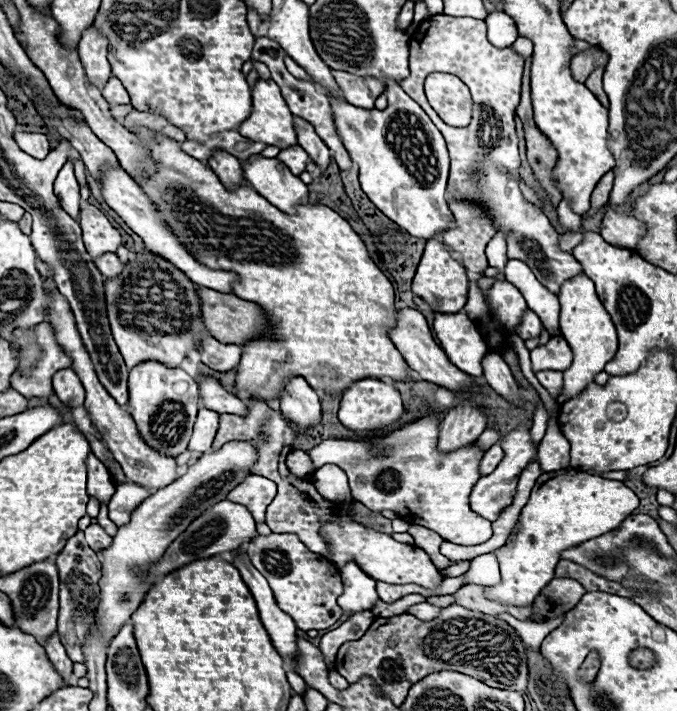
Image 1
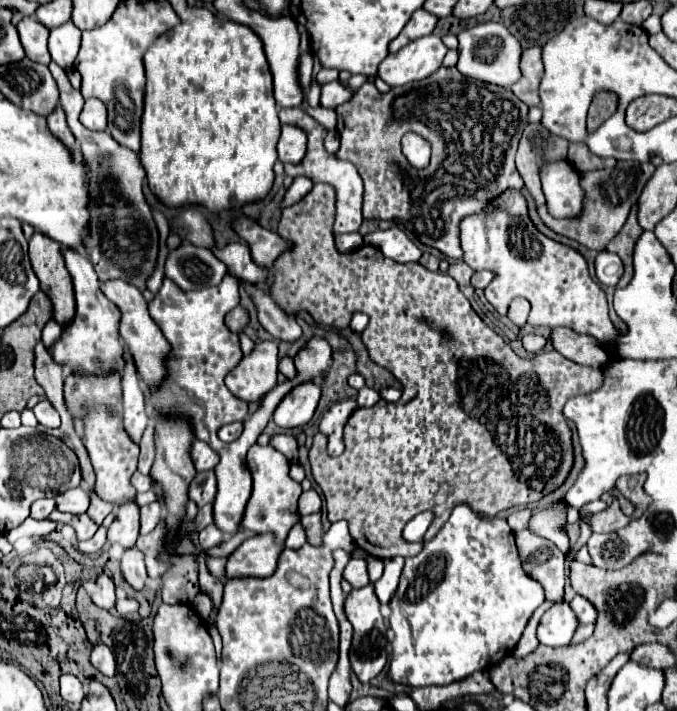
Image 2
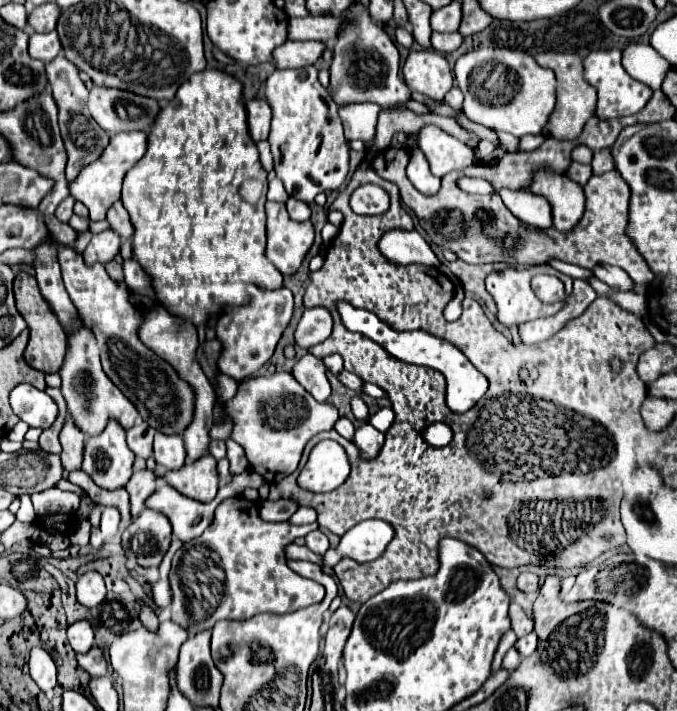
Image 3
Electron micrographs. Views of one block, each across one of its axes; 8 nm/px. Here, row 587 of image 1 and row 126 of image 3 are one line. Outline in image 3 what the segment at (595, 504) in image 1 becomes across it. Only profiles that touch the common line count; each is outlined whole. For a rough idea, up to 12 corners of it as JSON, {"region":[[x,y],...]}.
{"region":[[522,50],[458,58],[464,114],[514,136],[542,134],[552,70]]}

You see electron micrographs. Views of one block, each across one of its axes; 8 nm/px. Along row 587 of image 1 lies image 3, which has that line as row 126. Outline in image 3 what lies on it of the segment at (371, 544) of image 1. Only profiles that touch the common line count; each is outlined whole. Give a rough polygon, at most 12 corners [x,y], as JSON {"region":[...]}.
{"region":[[438,126],[416,132],[434,176],[476,164],[472,148]]}

